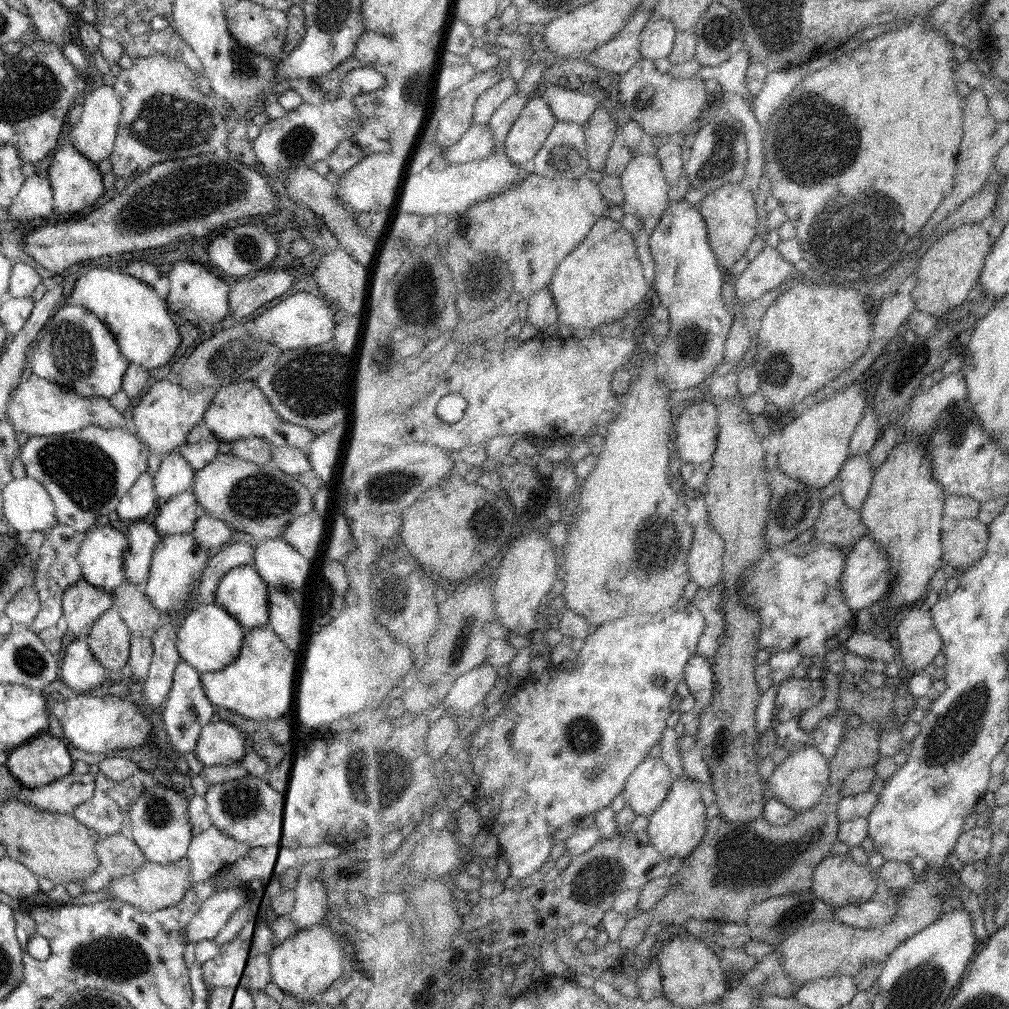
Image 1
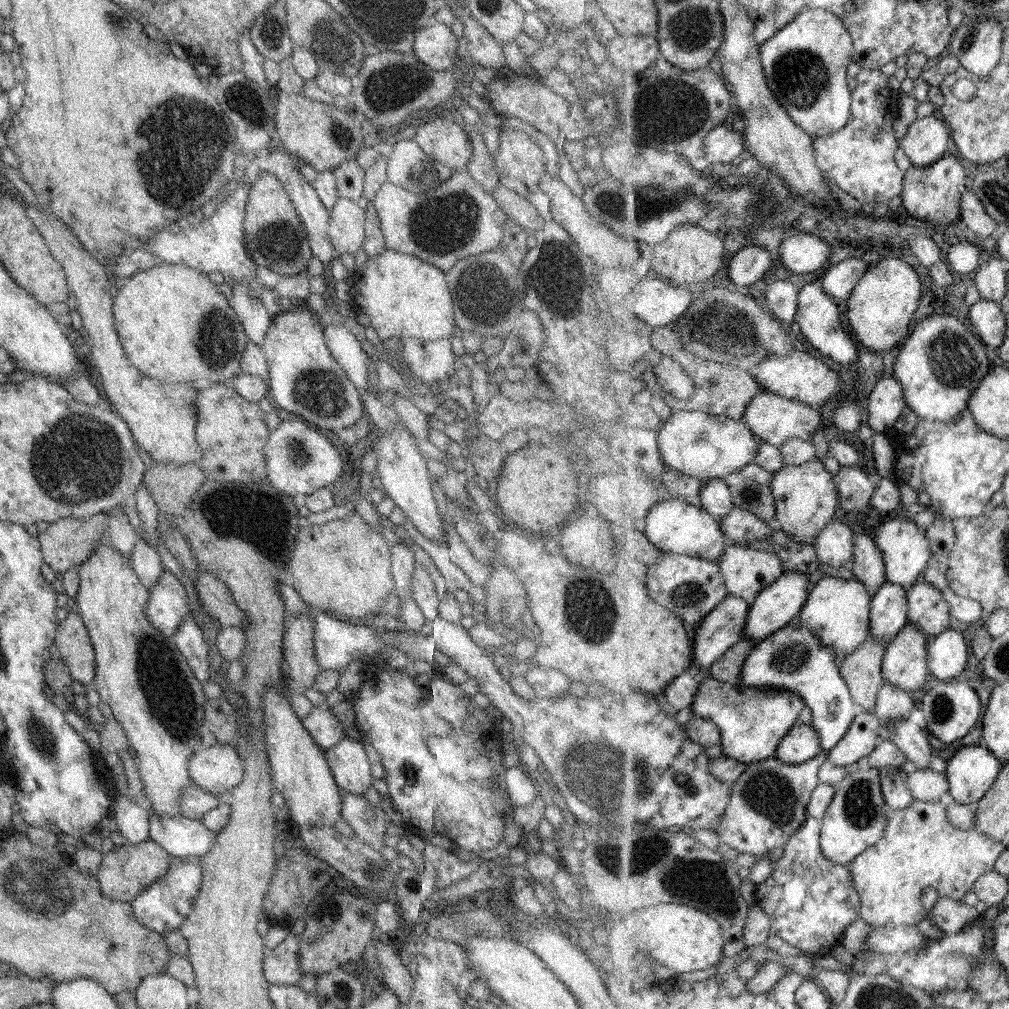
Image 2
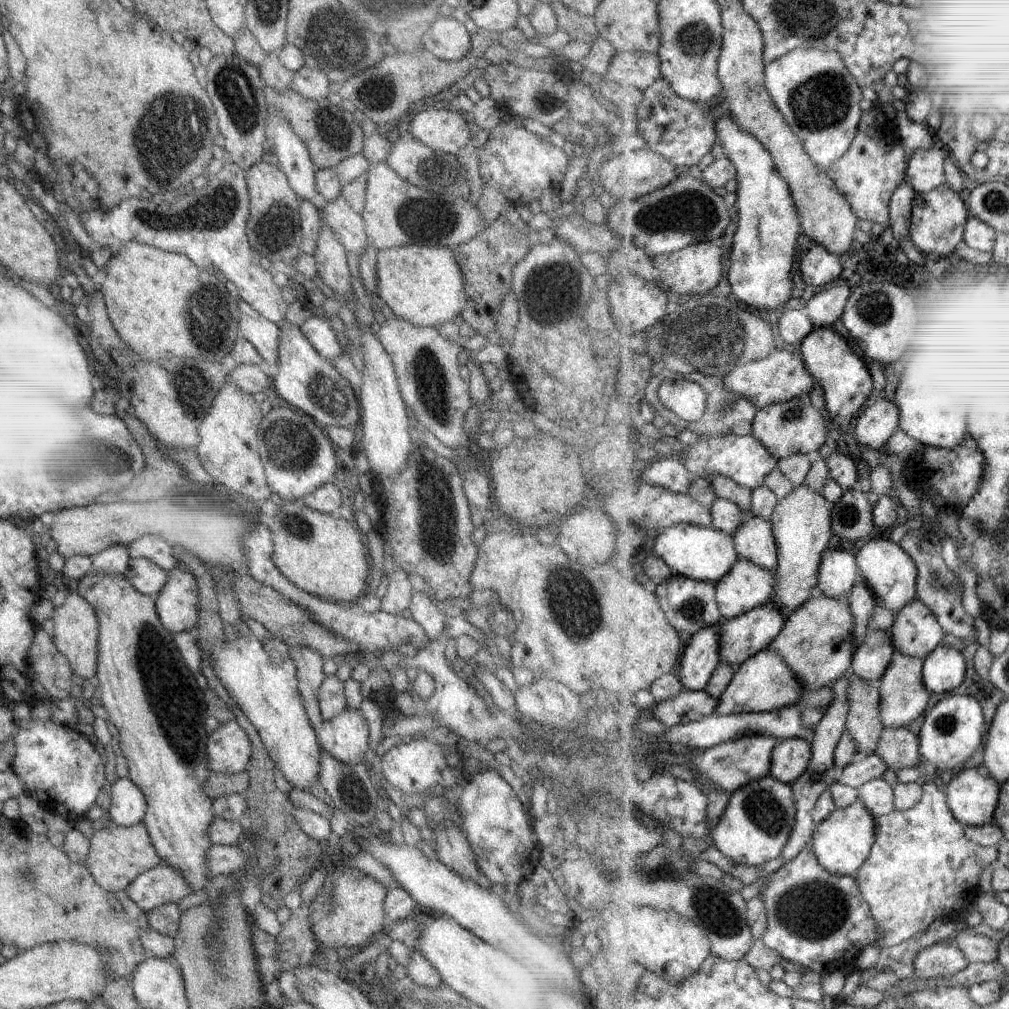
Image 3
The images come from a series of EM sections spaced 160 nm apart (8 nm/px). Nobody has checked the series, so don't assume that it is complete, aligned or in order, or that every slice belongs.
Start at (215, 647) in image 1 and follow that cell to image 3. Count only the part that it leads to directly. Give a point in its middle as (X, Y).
(766, 682)

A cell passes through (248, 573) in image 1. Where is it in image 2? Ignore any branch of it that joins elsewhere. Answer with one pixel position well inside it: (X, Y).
(776, 606)

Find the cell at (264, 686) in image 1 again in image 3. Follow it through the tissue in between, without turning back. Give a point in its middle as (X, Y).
(729, 768)

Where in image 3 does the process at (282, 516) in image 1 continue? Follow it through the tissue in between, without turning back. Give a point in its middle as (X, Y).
(803, 522)

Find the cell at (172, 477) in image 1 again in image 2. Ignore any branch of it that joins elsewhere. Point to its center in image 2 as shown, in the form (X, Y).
(858, 491)

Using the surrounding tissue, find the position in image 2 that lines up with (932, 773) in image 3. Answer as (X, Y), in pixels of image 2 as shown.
(934, 763)

